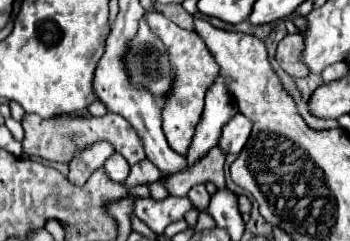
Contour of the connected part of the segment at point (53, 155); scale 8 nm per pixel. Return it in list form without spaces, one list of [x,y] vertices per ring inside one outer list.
[[[108,112],[100,118],[96,118],[96,116],[90,116],[90,118],[88,116],[76,116],[76,118],[72,118],[70,114],[60,114],[60,116],[54,116],[54,118],[48,118],[48,120],[42,120],[36,114],[26,114],[20,124],[24,128],[22,146],[24,146],[24,152],[30,158],[42,158],[42,160],[48,160],[48,162],[68,164],[80,150],[84,150],[84,148],[88,148],[88,146],[92,146],[94,142],[100,142],[100,140],[110,142],[114,146],[114,150],[118,154],[122,154],[130,166],[134,166],[136,162],[146,158],[144,148],[142,148],[142,140],[136,134],[136,130],[122,116],[116,116],[112,112]]]

